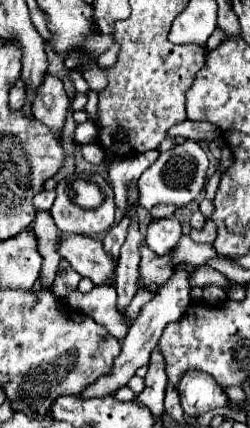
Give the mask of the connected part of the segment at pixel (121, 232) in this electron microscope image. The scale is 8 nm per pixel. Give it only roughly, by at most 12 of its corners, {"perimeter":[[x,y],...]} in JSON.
{"perimeter":[[124,215],[118,225],[106,233],[104,249],[118,261],[130,218]]}

